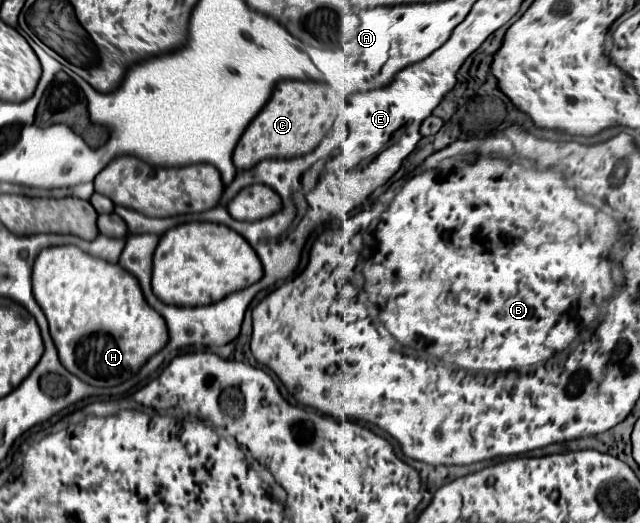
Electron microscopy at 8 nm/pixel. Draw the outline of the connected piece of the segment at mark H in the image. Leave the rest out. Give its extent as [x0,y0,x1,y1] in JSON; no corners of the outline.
[32,246,168,388]

